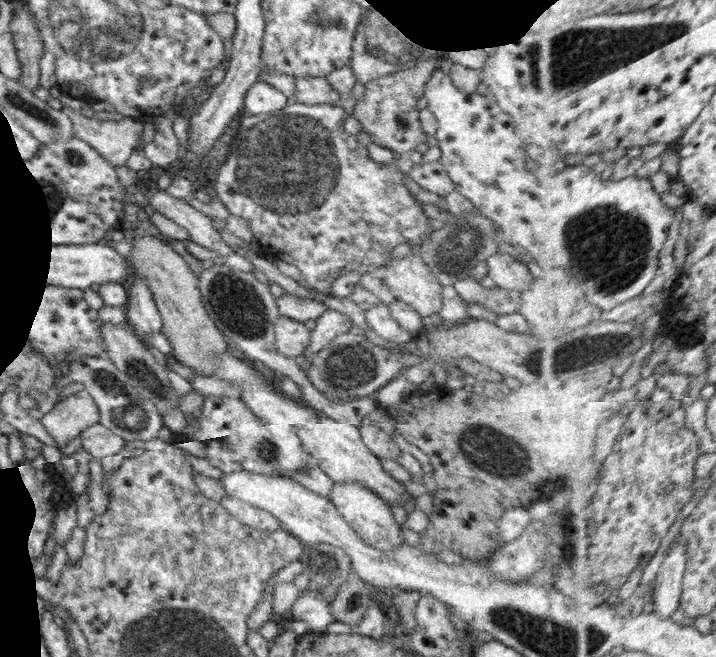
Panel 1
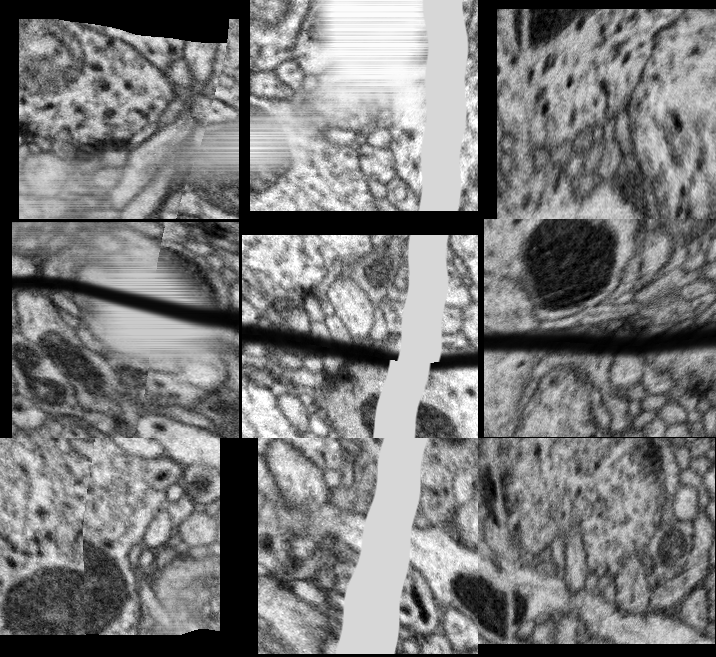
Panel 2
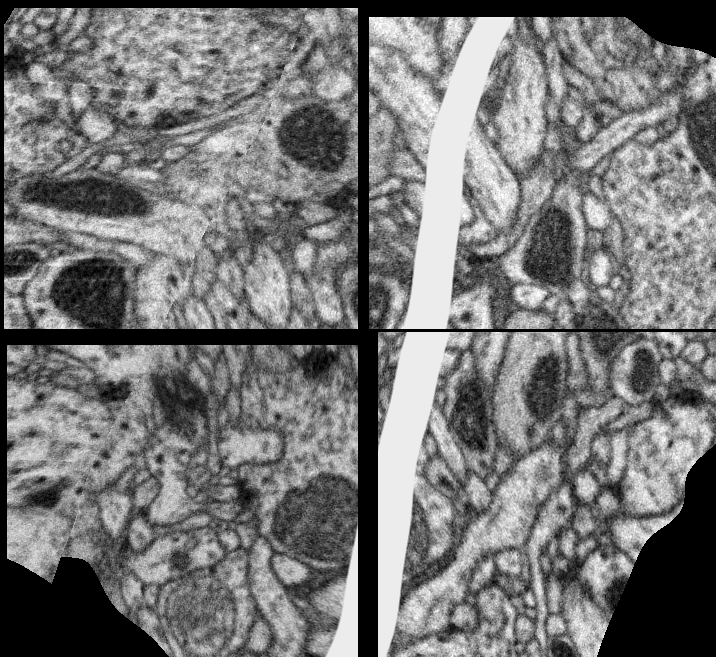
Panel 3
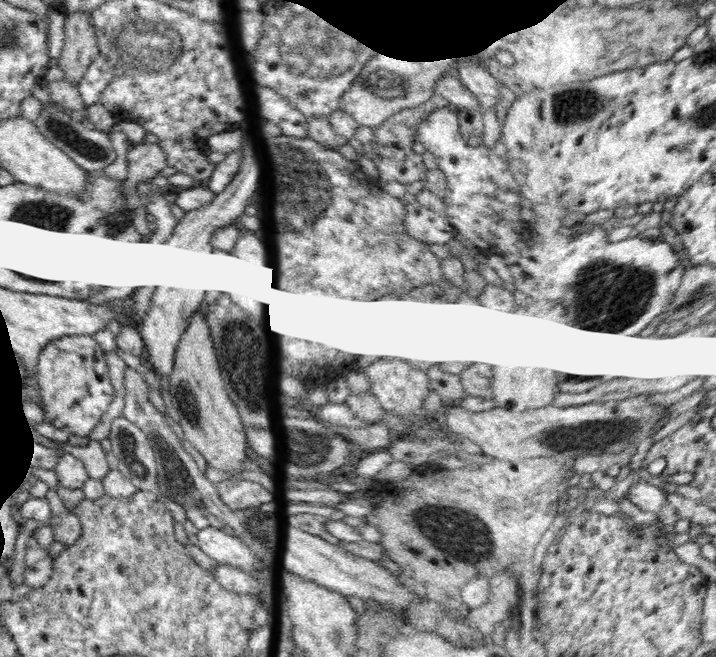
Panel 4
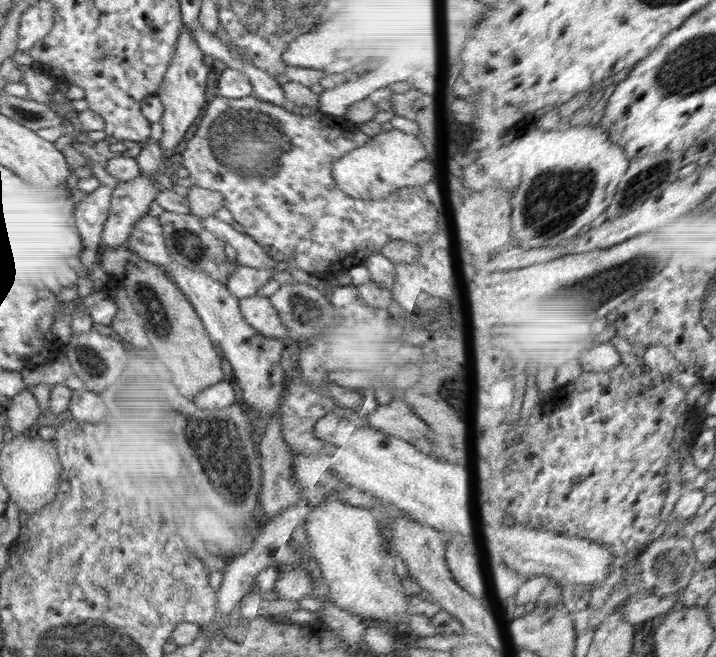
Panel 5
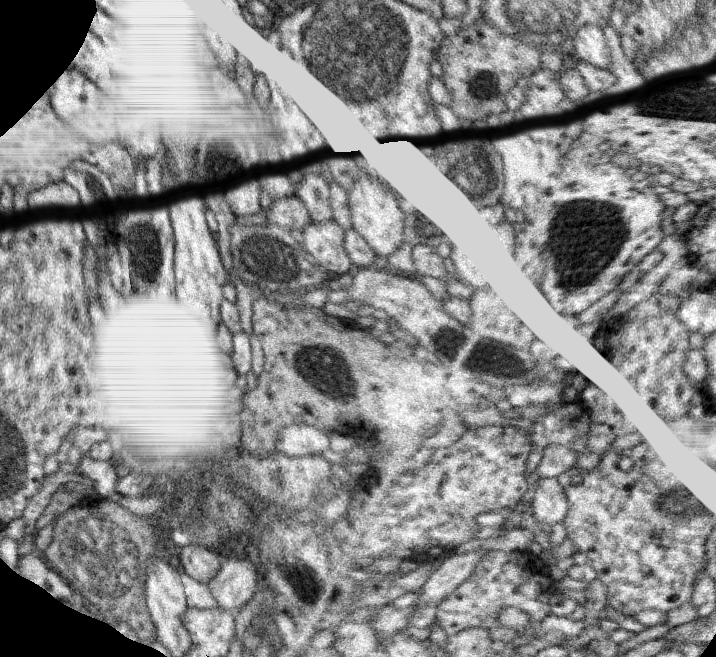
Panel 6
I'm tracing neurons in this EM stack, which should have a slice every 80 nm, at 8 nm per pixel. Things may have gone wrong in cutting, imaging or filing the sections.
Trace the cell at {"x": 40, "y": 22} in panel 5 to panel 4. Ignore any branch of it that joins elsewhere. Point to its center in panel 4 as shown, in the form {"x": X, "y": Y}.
{"x": 97, "y": 78}

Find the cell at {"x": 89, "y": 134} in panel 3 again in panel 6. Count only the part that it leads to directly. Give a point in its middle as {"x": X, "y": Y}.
{"x": 551, "y": 504}

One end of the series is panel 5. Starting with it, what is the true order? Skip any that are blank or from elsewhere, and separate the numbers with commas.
5, 3, 4, 2, 1, 6

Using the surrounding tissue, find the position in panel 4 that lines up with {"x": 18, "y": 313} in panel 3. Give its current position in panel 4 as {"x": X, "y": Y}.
{"x": 687, "y": 249}

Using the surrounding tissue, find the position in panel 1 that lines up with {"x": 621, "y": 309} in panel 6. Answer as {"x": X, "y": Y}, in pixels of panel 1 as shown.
{"x": 678, "y": 272}

